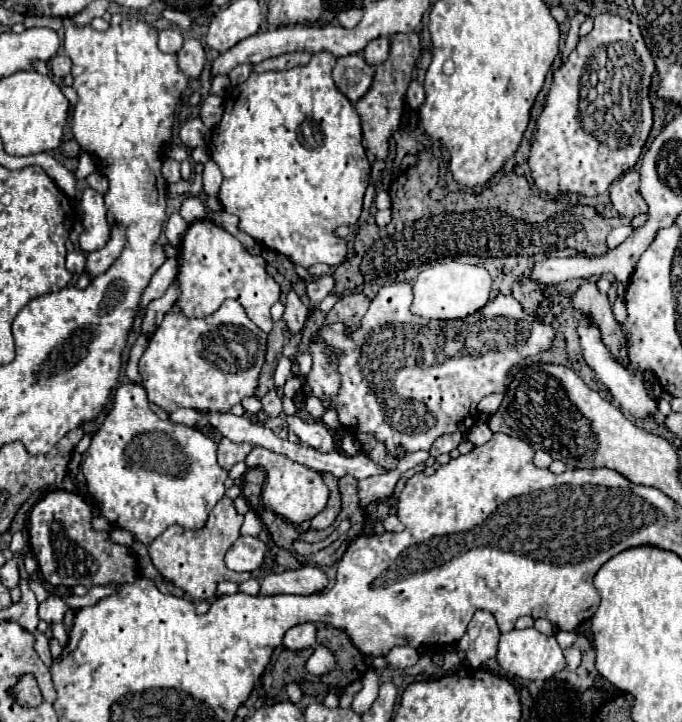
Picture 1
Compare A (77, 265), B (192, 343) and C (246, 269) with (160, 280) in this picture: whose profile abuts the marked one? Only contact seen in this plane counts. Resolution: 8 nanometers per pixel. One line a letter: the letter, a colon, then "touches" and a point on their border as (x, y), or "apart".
A: apart
B: apart
C: touches (177, 268)

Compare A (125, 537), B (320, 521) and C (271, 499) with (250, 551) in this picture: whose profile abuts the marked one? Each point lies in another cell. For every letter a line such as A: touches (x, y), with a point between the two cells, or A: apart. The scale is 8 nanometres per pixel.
A: apart
B: apart
C: apart

